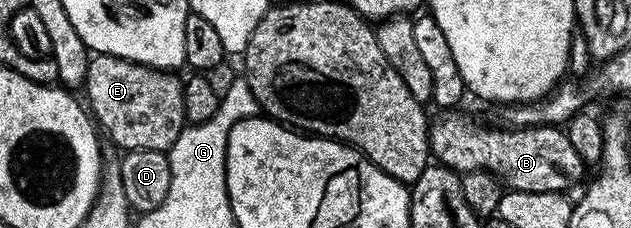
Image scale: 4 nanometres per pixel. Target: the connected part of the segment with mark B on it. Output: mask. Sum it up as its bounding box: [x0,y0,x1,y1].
[430,112,585,193]

